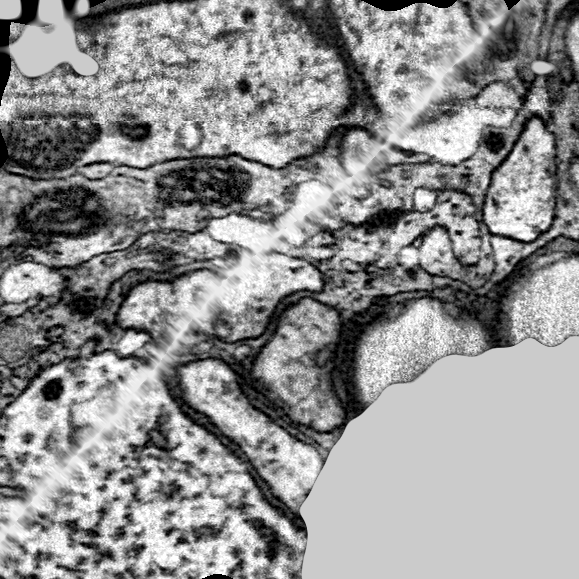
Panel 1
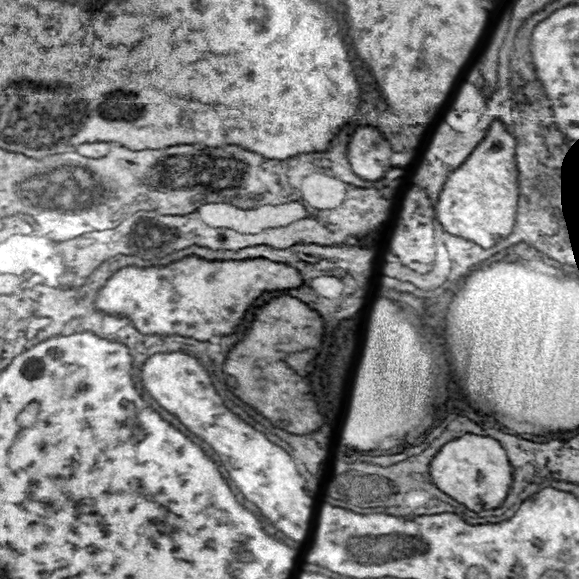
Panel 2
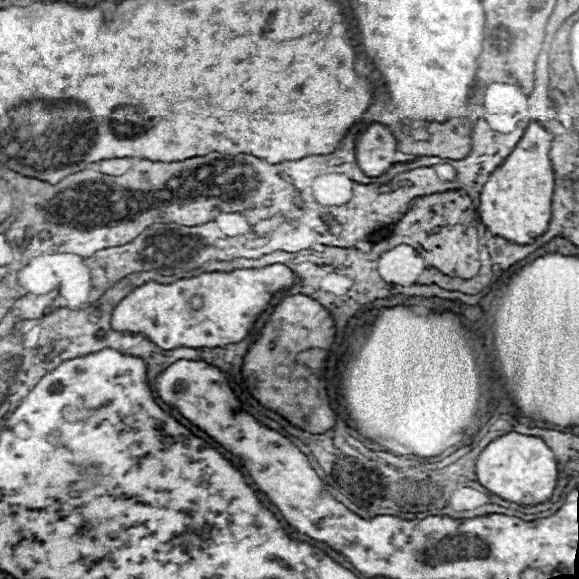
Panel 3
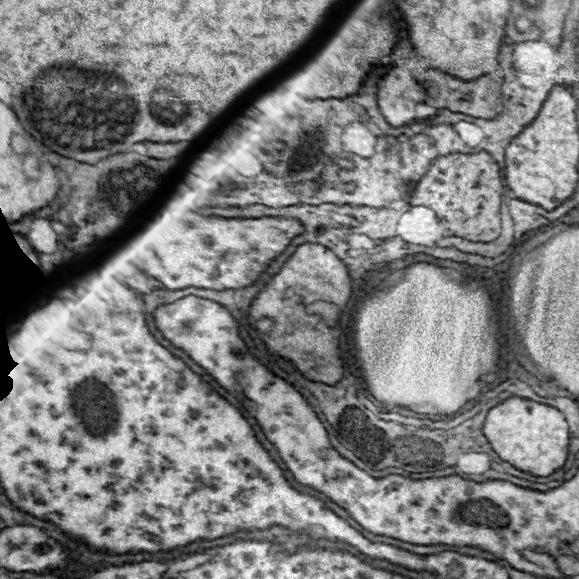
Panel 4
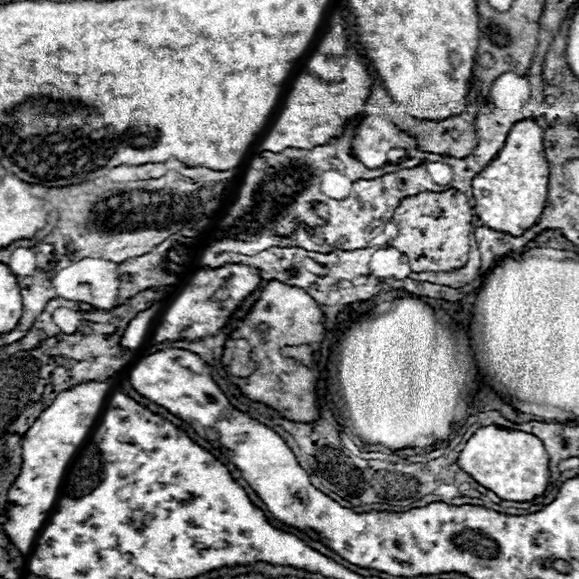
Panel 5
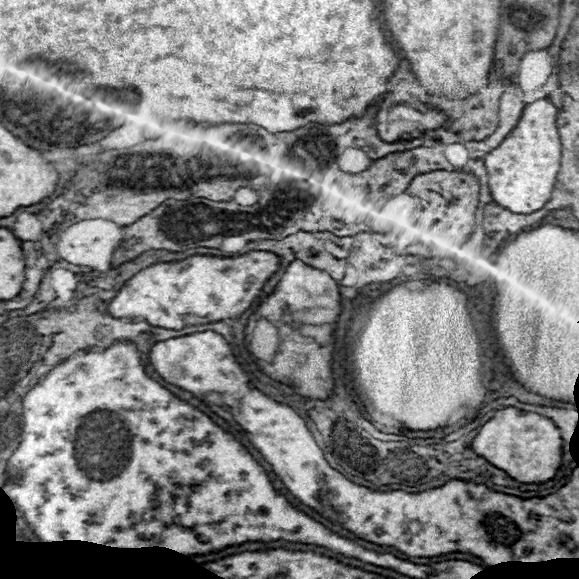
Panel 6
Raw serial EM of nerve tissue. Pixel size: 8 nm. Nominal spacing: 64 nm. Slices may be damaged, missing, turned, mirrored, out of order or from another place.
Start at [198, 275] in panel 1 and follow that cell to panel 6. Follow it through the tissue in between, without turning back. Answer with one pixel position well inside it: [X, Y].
[201, 289]

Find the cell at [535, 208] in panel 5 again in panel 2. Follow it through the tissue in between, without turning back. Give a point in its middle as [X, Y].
[479, 202]

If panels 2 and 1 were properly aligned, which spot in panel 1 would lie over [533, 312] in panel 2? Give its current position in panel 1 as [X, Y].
[574, 301]

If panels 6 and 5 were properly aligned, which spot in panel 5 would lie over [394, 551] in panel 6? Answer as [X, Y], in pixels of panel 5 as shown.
[379, 569]

